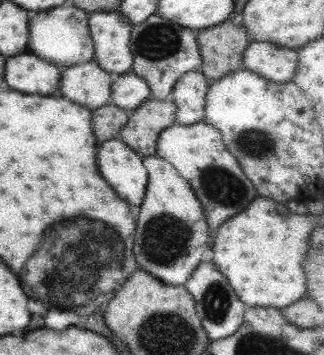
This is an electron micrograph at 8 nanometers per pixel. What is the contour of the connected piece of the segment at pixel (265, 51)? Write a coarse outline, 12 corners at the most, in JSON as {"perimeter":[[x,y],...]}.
{"perimeter":[[250,41],[242,68],[275,83],[295,73],[293,49]]}

